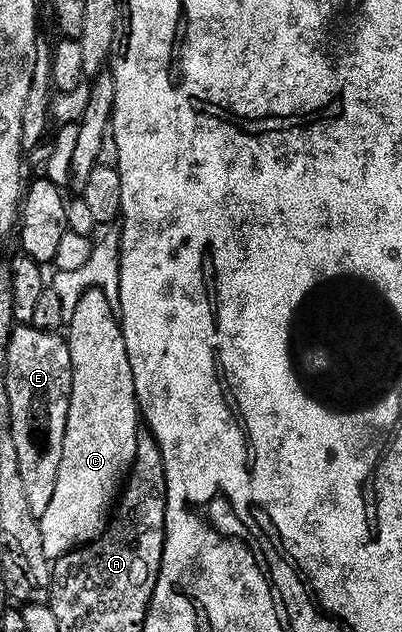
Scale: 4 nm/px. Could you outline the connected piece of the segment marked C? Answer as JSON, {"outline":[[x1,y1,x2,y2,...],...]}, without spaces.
{"outline":[[90,289,69,316,70,327,73,391,63,448,61,505,63,501,66,548,74,551,99,540,107,531,117,494,137,455,141,414,116,306,105,299,101,290]]}

